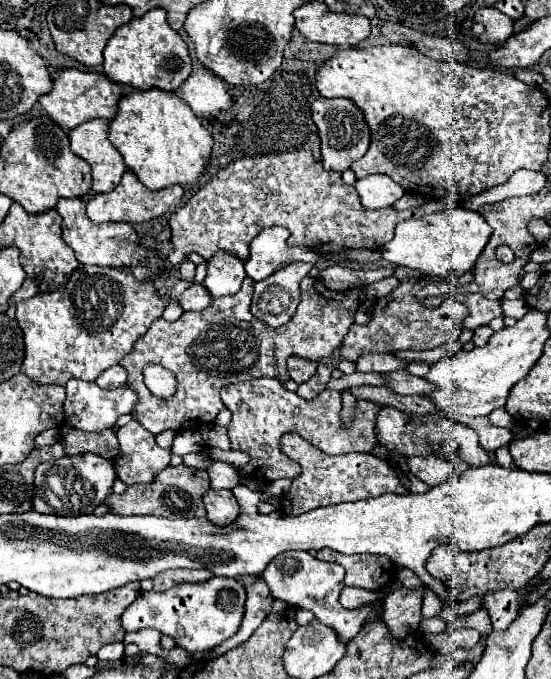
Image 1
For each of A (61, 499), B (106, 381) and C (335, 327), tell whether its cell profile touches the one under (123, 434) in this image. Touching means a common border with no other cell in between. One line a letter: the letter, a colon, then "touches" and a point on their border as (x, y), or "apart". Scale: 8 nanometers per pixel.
A: touches (114, 468)
B: apart
C: touches (143, 426)

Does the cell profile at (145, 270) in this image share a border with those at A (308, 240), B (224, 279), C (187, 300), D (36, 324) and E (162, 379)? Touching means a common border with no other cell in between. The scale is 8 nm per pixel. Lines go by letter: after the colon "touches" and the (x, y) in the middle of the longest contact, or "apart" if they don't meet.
A: touches (168, 253)
B: apart
C: apart
D: touches (118, 267)
E: apart

